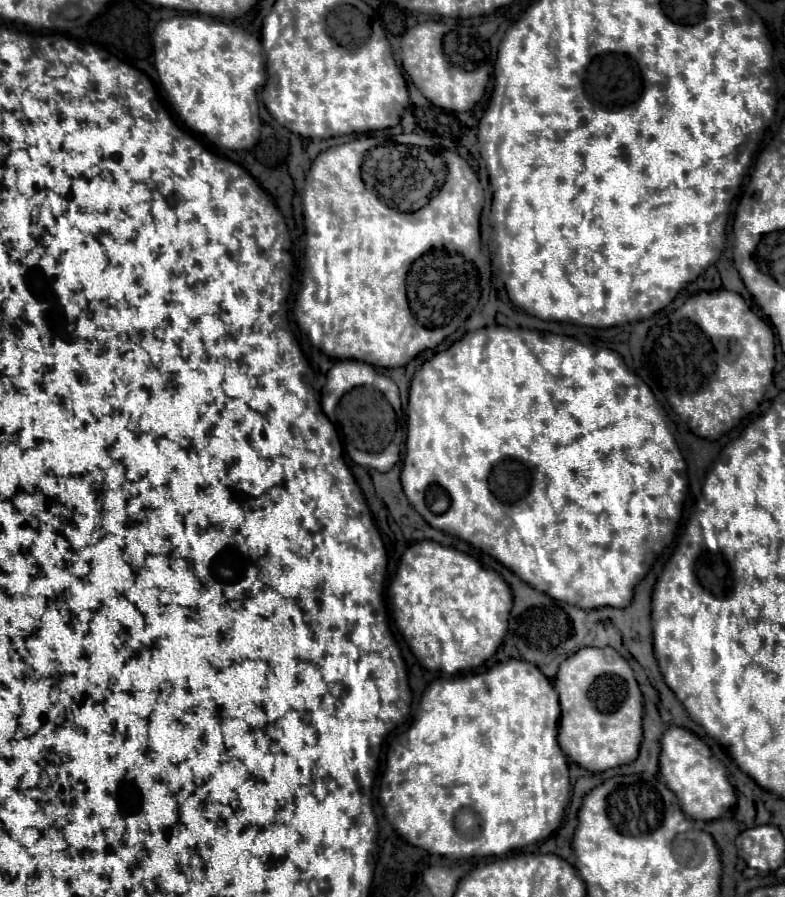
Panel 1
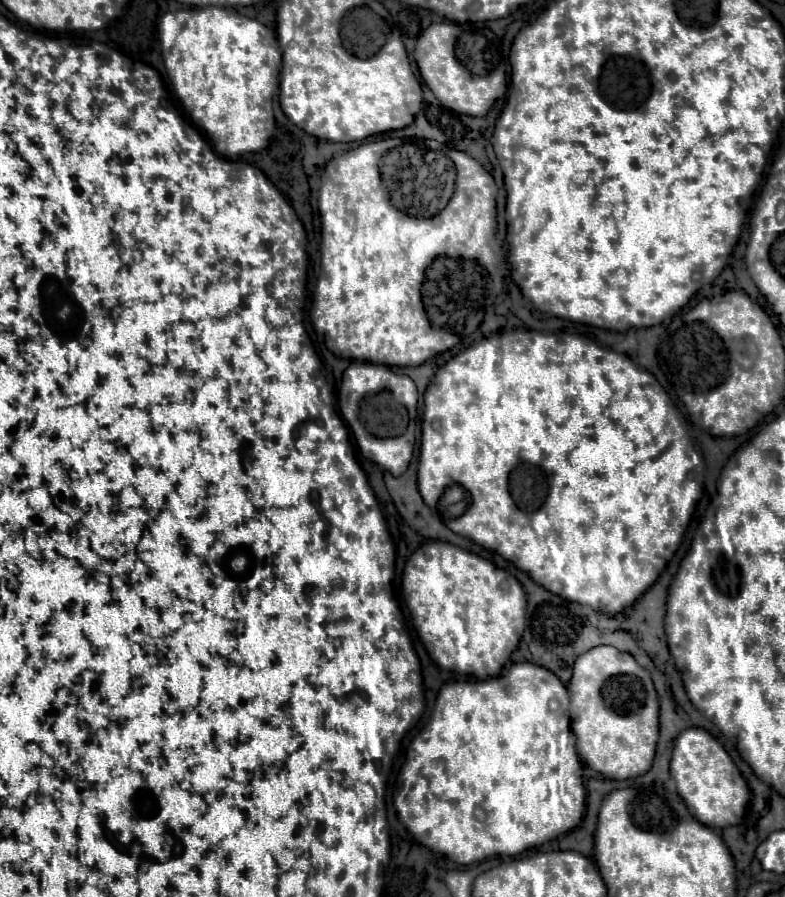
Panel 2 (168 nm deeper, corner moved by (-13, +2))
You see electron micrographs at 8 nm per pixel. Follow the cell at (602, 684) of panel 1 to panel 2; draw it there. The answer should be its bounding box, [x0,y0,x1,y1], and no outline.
[567,645,659,779]

